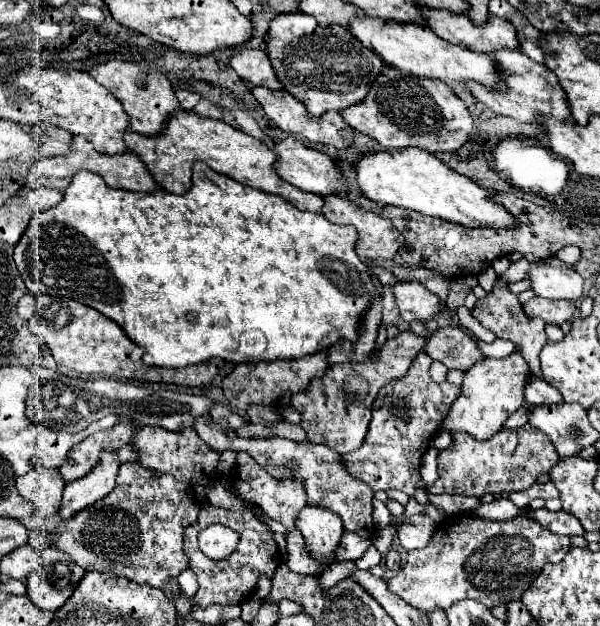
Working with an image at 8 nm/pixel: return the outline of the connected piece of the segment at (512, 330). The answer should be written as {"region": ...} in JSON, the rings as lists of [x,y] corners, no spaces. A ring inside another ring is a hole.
{"region":[[[497,278],[497,284],[495,284],[495,290],[491,294],[487,294],[483,300],[477,302],[475,310],[473,310],[473,316],[485,326],[489,328],[497,338],[503,338],[503,340],[511,340],[515,346],[519,346],[519,352],[523,354],[525,362],[529,364],[529,370],[531,374],[543,378],[541,374],[541,364],[539,364],[539,352],[541,348],[545,346],[547,342],[547,336],[545,336],[545,322],[541,322],[541,318],[529,318],[525,316],[519,300],[515,294],[511,294],[507,290],[507,282]]]}

